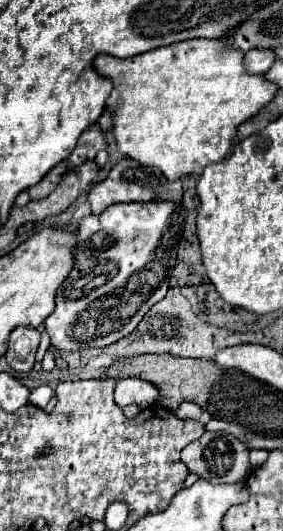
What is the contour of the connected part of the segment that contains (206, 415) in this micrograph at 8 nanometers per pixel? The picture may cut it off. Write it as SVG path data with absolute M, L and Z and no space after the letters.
M182 402L178 406L178 418L182 420L200 420L202 424L210 422L210 412L206 412L204 408L200 408L194 402Z

